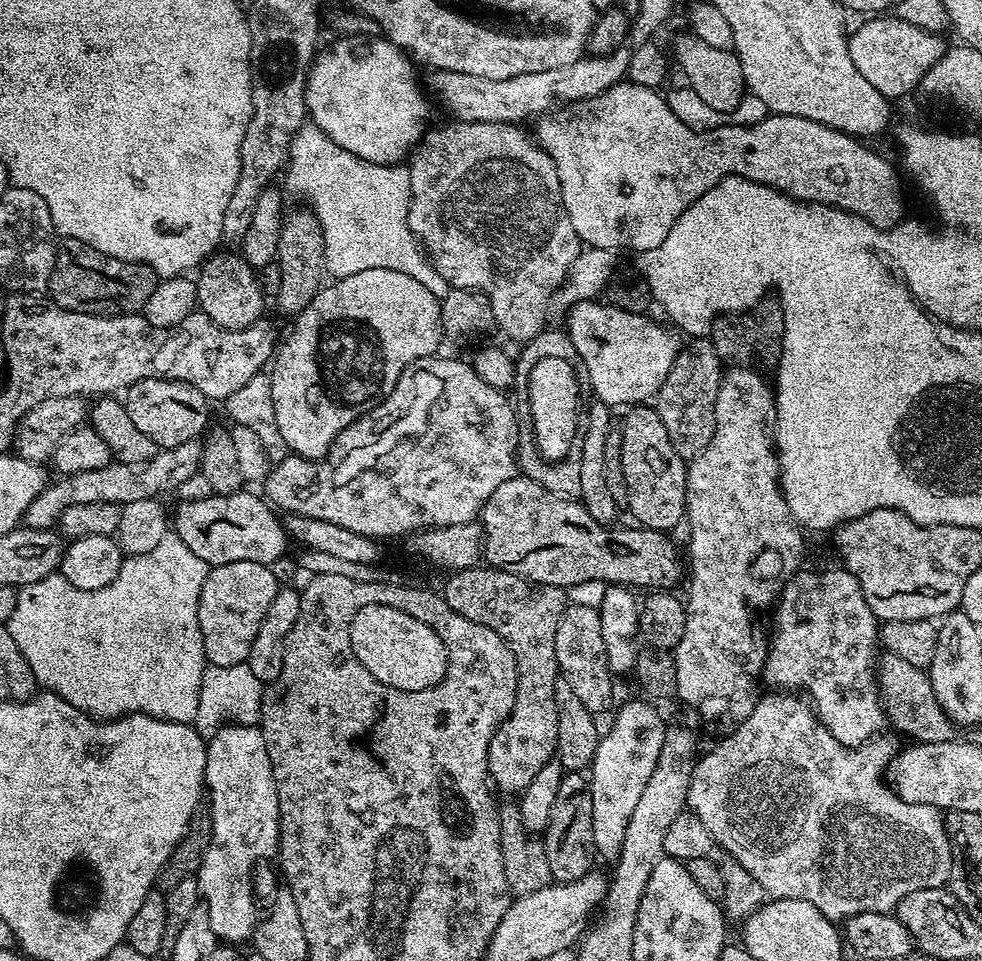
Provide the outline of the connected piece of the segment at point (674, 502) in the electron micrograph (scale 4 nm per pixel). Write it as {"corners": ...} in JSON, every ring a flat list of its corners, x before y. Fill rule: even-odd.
{"corners":[[632,406,624,416,624,429,619,429,622,438,622,470,628,487,627,511,637,525,651,528,654,531,667,533,676,523,683,521,688,506,688,464,680,457,678,450,674,450,674,442,670,442,670,434,662,422,659,413,652,406]]}

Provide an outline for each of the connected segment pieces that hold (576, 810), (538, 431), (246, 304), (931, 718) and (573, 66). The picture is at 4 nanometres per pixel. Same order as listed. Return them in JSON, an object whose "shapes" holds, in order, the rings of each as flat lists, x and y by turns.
{"shapes":[[[565,775,558,788,558,798,554,798,548,827,544,829,542,839,555,883,569,884,593,871,595,864,592,863,598,860,594,842,594,802,589,781,583,775]],[[545,358,540,360,531,372,528,394,530,394,530,412,534,422,536,444,548,462,565,460,575,447,579,432,578,406,580,404,580,388,575,365,561,358]],[[215,253,204,261,199,272,196,276,197,305,219,328,244,330,261,321,266,297,255,269,249,267,241,255]],[[884,654,878,660,878,683,887,719,891,725,893,722,902,735,912,739,909,741,916,744,937,744,957,739,957,725,942,710,925,669,910,666,910,662,897,656]],[[626,35,621,45,611,52,590,54,580,57,568,66,538,71,537,74,515,75,512,79,478,78,477,75,462,71,435,69,430,72,428,88,461,123,482,121,520,124,530,116,534,118,551,111,555,106,596,97,621,83,627,77,634,52,627,40,630,37]]]}

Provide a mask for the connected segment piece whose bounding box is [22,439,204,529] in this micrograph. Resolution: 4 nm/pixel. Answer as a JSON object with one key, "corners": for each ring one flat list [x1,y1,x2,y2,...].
{"corners":[[199,439,182,442,182,446,162,448,156,451,150,462,121,464,113,462,98,470,86,470,69,476,61,475,45,484,43,490,30,502,22,517,25,528,51,529,59,521,66,506,78,506,82,502,110,502,121,506,130,502,142,502,142,498,155,500,163,497,163,492,175,493,186,478,200,471,200,459,204,445]]}

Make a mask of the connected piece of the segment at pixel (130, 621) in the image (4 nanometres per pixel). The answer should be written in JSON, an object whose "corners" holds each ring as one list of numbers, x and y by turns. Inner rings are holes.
{"corners":[[169,534,162,538,158,546,154,546,154,550,141,556,127,557,121,563,114,582,98,590,78,590,78,586,66,582,66,578,59,574,47,576,33,584,23,585,16,593,14,612,10,614,6,627,14,642,18,642,18,650,22,650,30,670,36,675,37,685,41,689,61,696,63,700,70,702,70,706,100,718,115,718,121,714,143,712,146,716,172,720,176,724,192,724,198,714,199,691,206,667,202,630,198,626,198,598,202,590,202,582,208,577,209,567,209,564,202,562,202,558,198,558,198,554,194,554,194,550,190,550,190,546,186,546,186,542,182,542,182,538]]}

